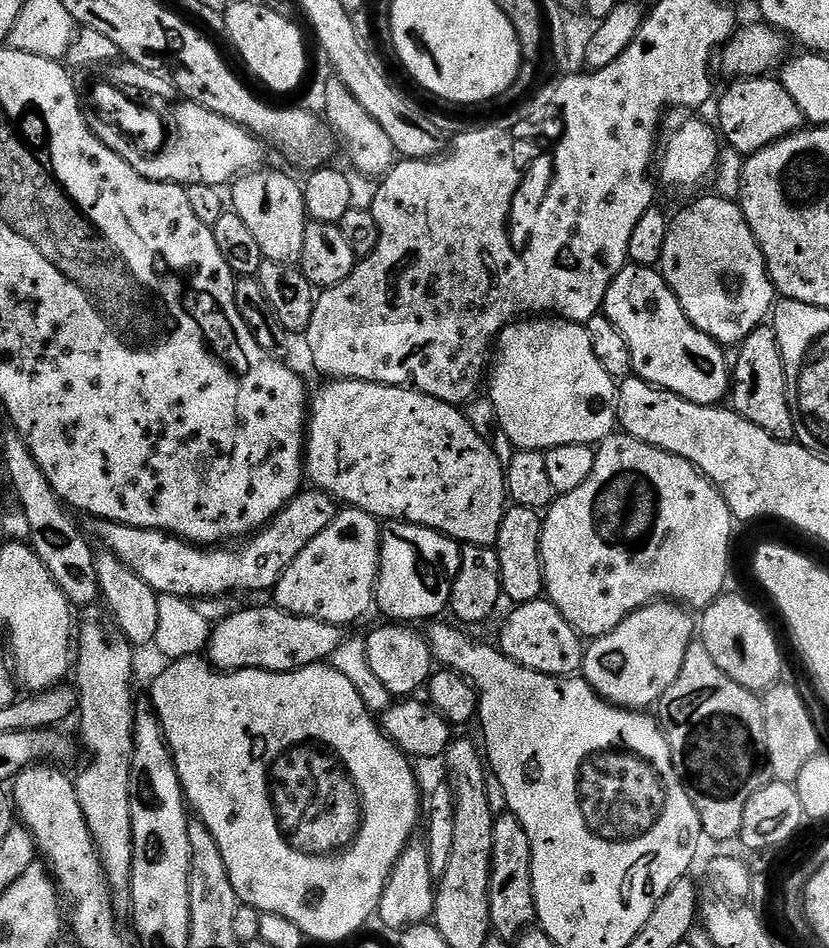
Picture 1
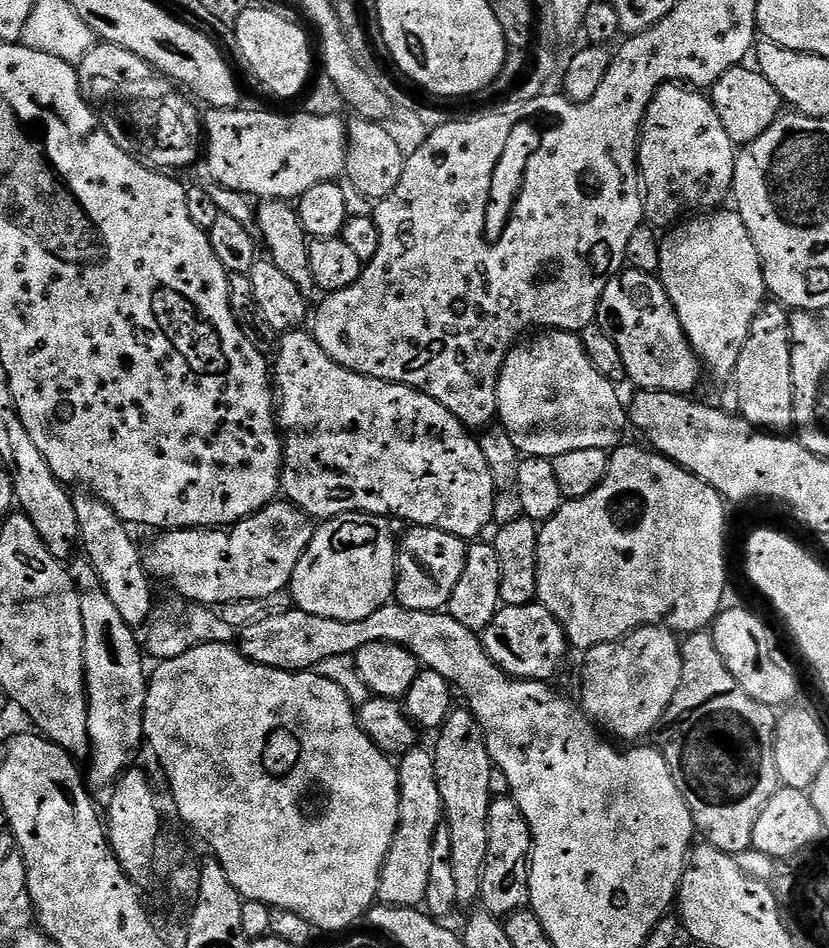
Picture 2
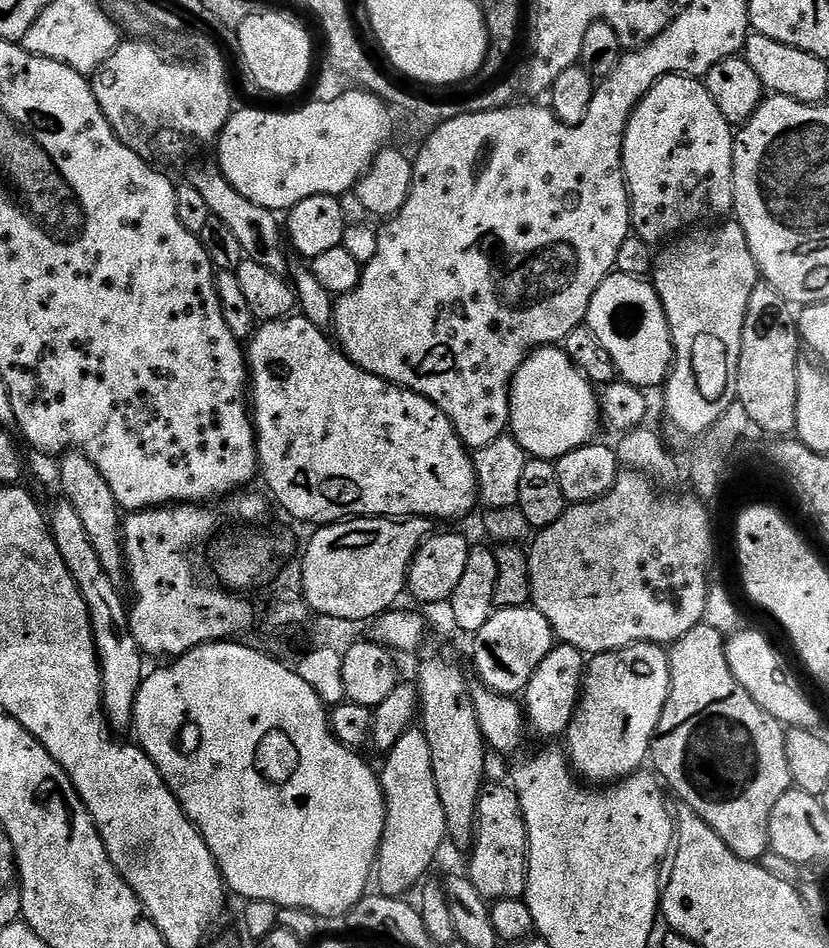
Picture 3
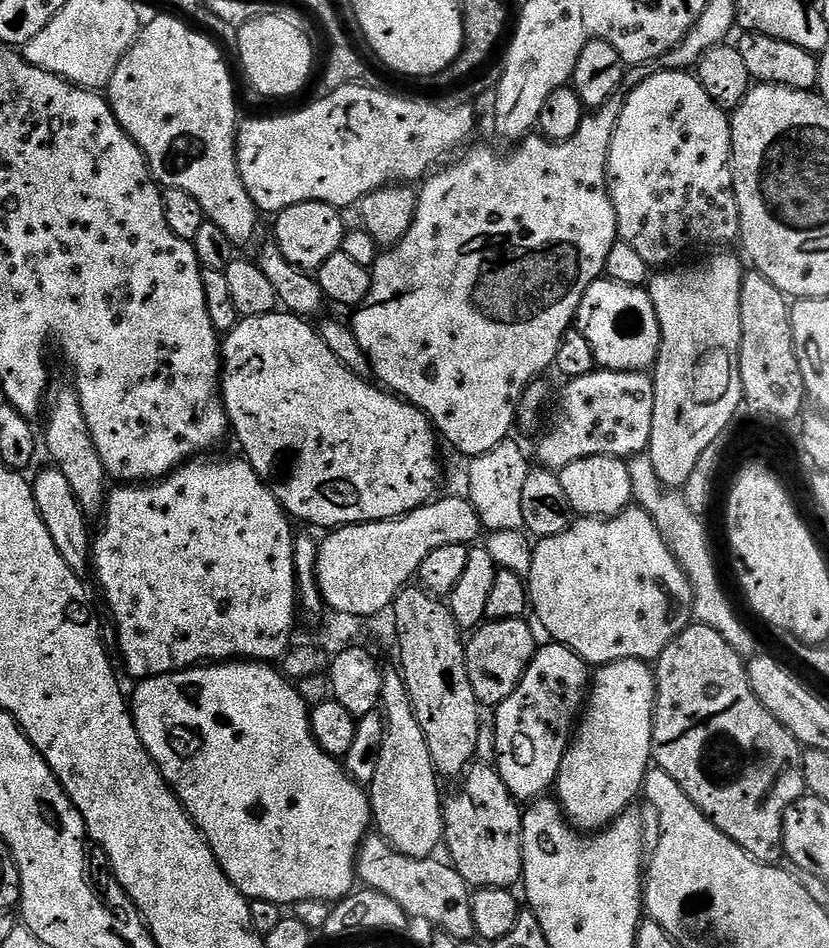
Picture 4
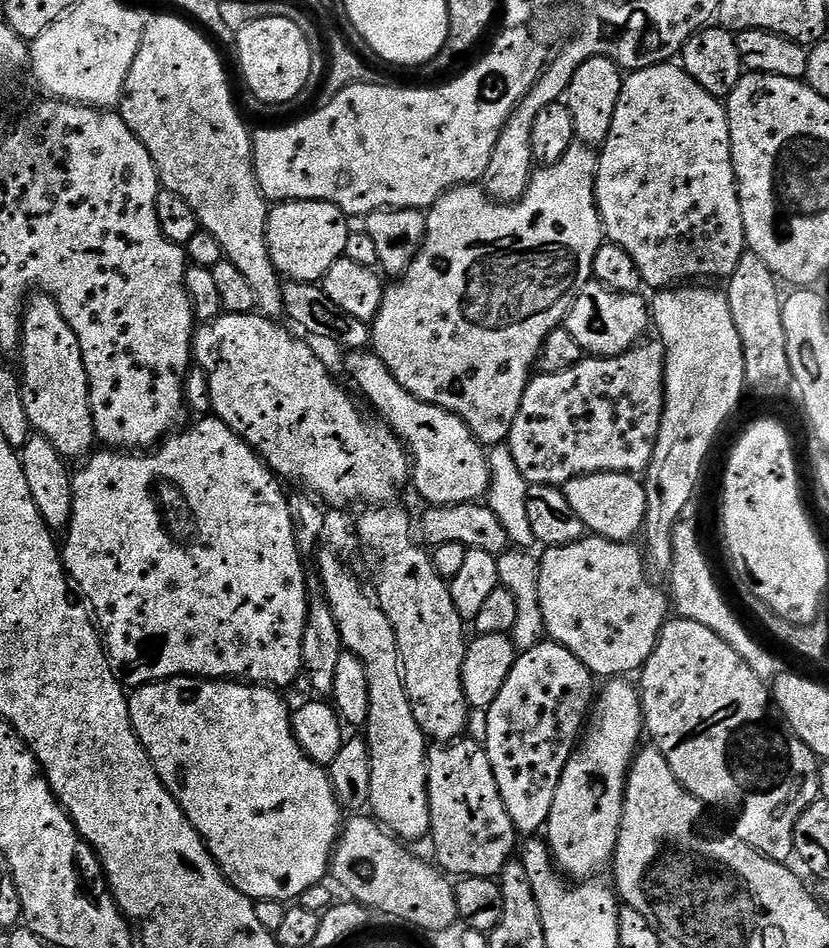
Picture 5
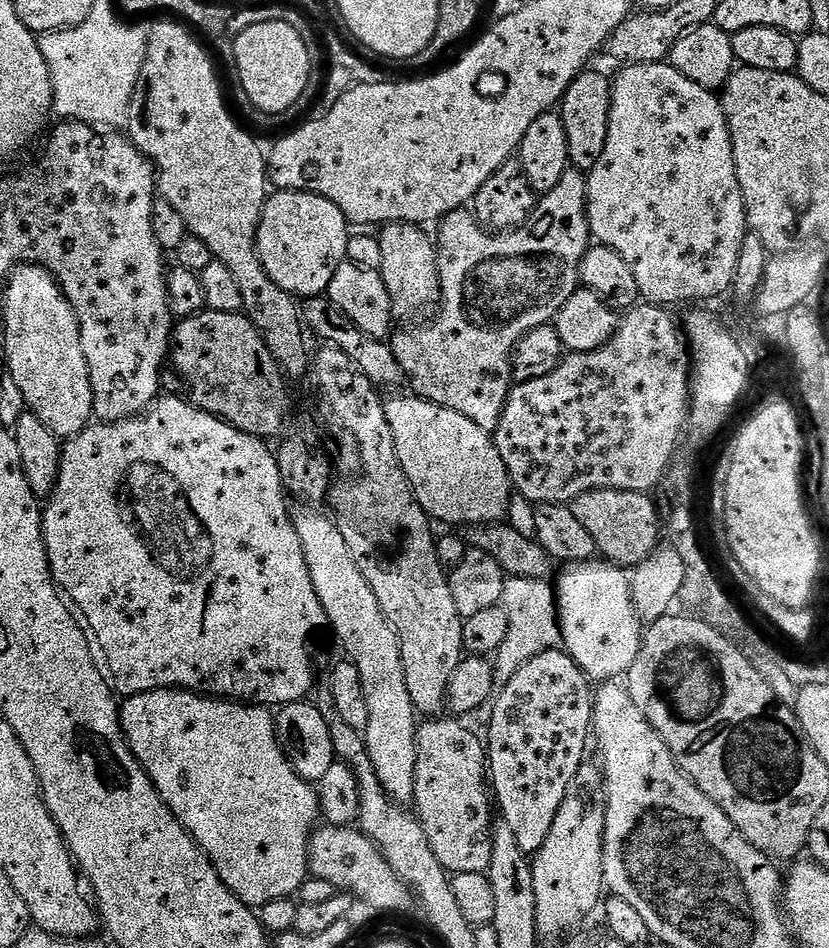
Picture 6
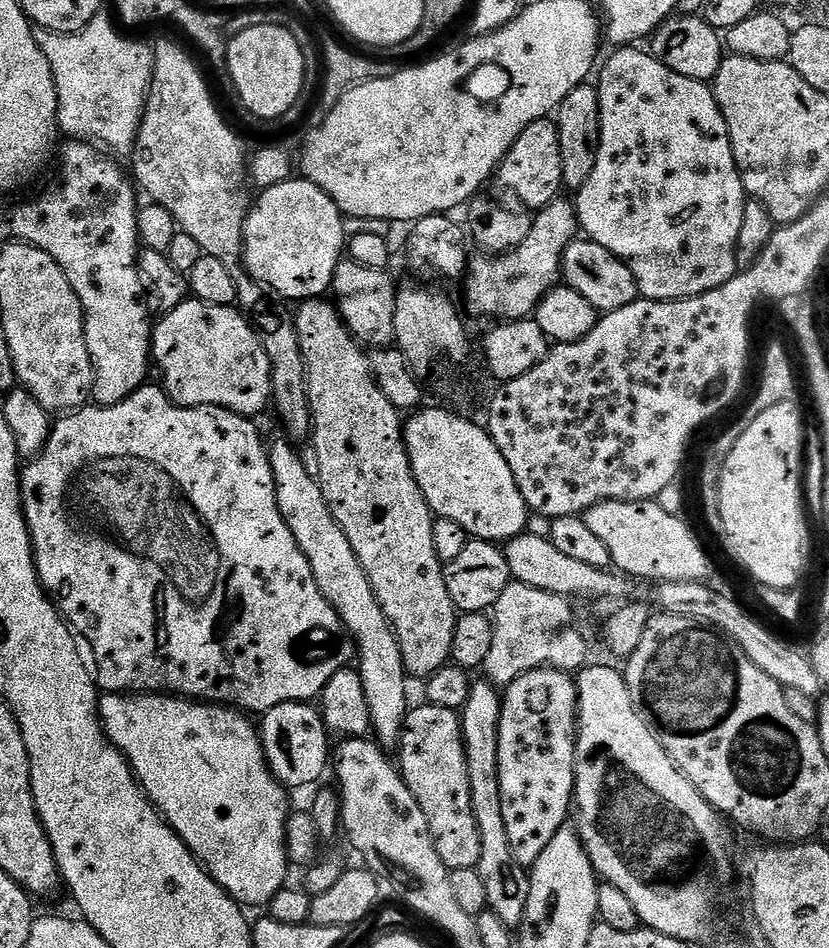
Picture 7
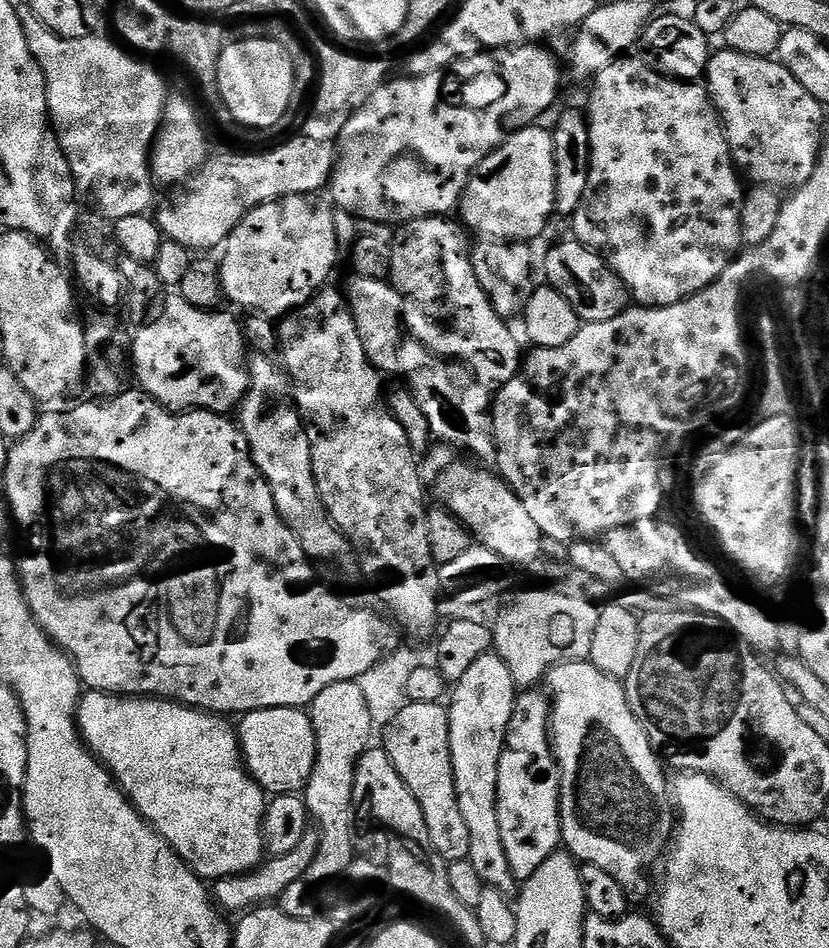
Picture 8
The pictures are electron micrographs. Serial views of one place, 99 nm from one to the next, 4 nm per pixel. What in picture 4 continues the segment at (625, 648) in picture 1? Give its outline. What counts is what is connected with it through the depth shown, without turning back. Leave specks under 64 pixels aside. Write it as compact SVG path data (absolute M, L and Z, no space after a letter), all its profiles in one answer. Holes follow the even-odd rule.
M619 660L599 665L590 680L586 703L574 729L560 773L556 776L554 796L573 828L584 834L607 829L613 820L633 807L632 799L641 795L652 760L652 715L656 712L656 678L643 660Z

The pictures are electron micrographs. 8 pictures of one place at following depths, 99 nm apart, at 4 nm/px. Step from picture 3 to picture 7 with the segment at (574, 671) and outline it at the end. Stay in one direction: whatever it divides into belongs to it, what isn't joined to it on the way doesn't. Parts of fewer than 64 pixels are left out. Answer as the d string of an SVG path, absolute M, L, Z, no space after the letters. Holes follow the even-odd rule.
M537 670L519 676L512 684L503 689L500 702L500 721L498 722L498 782L502 786L502 818L506 821L506 842L510 842L510 854L526 869L531 869L532 863L542 855L542 850L550 846L554 834L565 827L570 820L570 809L574 804L576 790L576 704L580 695L576 693L575 679L567 672L555 670Z

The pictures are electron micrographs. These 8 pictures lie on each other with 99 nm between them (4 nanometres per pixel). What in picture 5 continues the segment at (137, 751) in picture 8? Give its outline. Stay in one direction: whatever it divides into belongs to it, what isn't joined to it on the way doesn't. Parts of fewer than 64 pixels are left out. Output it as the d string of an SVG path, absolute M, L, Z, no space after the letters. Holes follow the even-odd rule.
M175 676L169 680L160 680L156 684L144 684L128 696L128 709L136 737L142 742L158 778L178 802L190 826L198 830L208 853L216 859L216 865L222 870L229 884L254 902L257 900L292 902L303 892L310 890L310 886L325 883L332 863L332 850L336 847L342 831L342 819L340 820L342 809L340 803L336 801L327 771L313 762L302 750L302 746L298 746L298 738L294 738L292 729L292 712L287 702L280 696L283 695L271 686L245 684L234 680L206 680L199 676Z

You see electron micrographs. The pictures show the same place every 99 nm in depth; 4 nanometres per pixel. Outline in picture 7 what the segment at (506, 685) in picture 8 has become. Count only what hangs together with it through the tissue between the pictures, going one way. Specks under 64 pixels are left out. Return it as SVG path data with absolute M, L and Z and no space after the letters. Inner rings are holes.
M473 683L468 701L460 712L466 766L470 774L470 798L482 844L480 861L475 869L480 873L482 882L486 882L489 909L498 914L498 918L502 918L508 928L516 930L526 914L530 872L518 863L514 854L510 854L510 842L506 842L506 821L502 818L502 786L498 782L498 722L502 696L491 683L483 683Z

